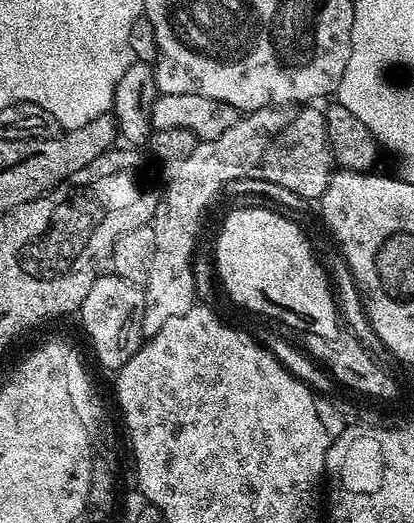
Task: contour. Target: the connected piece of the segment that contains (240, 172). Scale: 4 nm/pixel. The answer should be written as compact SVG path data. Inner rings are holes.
M271 105L265 109L255 109L253 113L244 113L216 139L197 143L186 160L175 166L176 174L160 206L159 201L155 206L150 222L154 231L154 260L150 262L150 275L142 287L142 331L145 338L162 331L162 326L169 319L186 315L186 311L197 304L192 264L197 252L196 236L200 233L208 204L219 195L223 185L224 188L231 186L232 182L242 181L257 172L268 145L292 122L293 116L293 110L286 105Z

